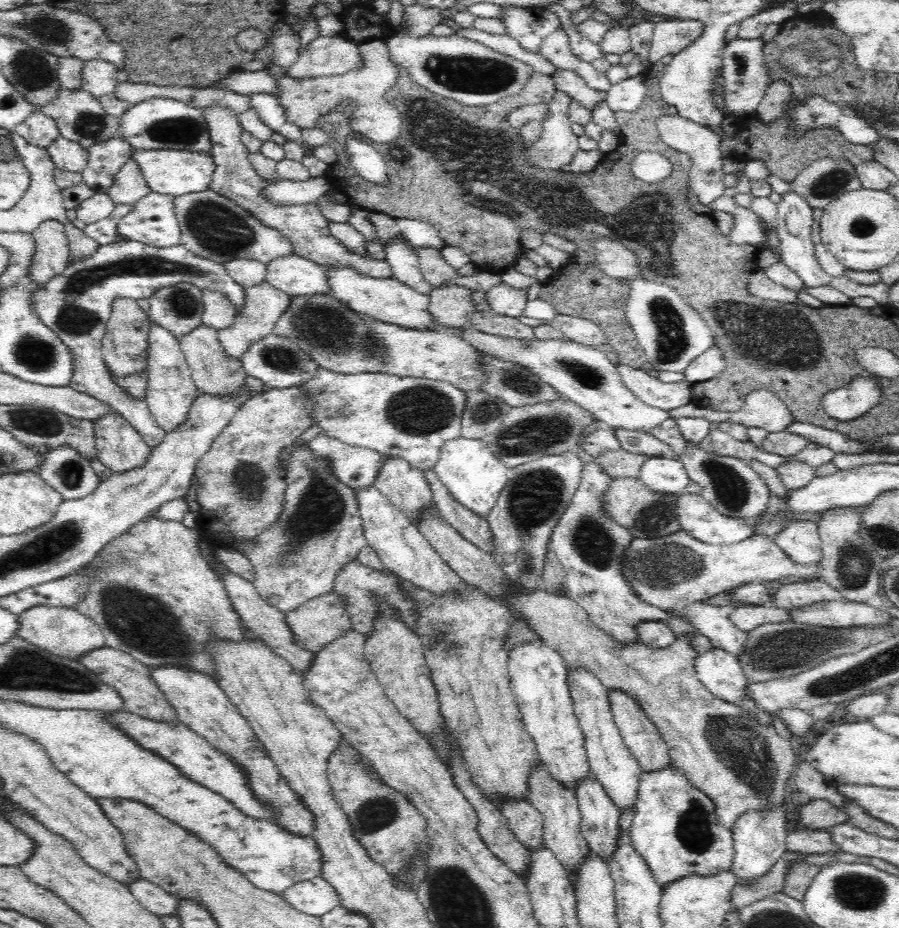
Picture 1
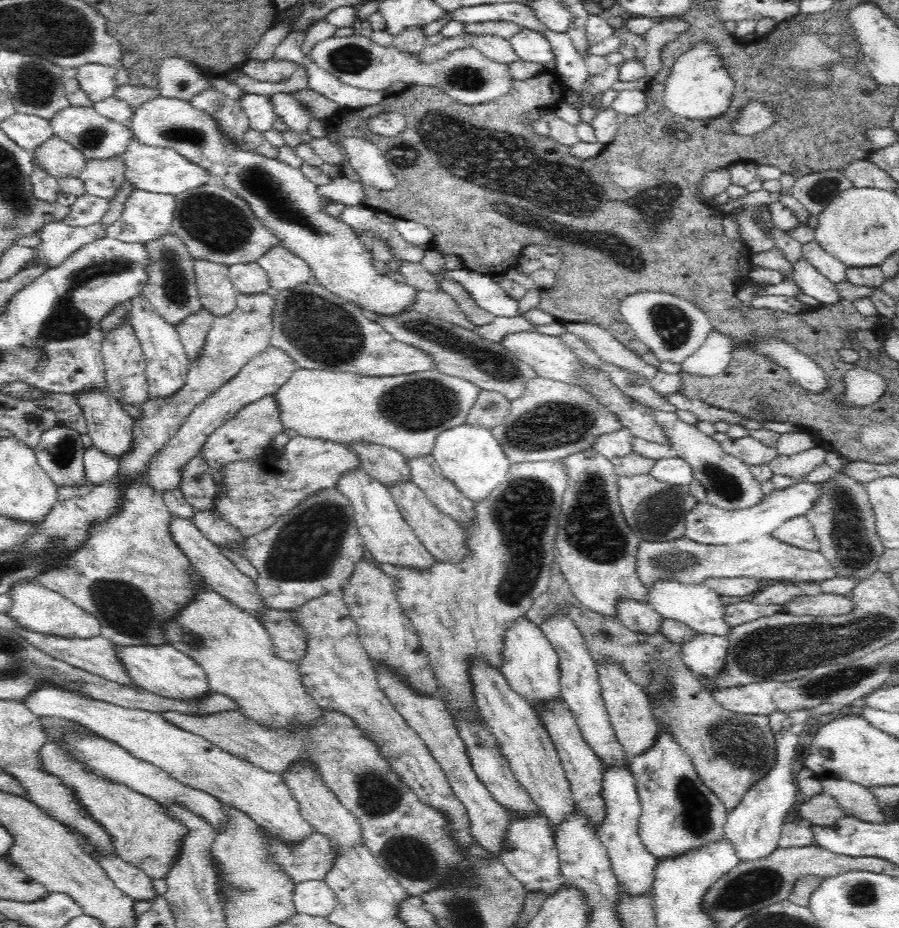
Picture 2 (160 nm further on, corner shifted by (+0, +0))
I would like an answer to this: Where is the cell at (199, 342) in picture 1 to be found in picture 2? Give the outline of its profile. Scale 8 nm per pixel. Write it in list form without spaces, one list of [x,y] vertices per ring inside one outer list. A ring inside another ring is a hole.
[[[201,308],[175,324],[188,358],[193,361],[204,346],[207,332],[212,328],[215,316]]]

